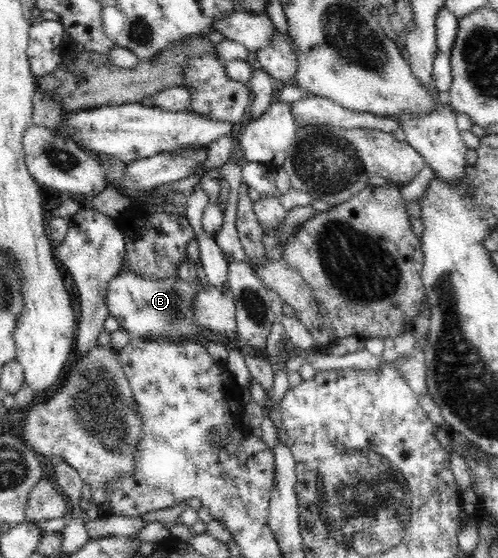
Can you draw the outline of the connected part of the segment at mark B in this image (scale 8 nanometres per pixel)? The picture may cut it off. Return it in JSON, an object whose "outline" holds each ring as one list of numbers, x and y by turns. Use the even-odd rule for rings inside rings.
{"outline":[[120,271,120,273,108,283,107,295,107,309,109,315,112,315,118,320,121,328,125,329,129,338,144,339,145,341,181,341,183,337,191,337,191,335,199,335,201,331,205,331,205,328,201,329,201,326,195,322,195,295,202,291,203,283,201,279,197,277,194,281,187,281,181,278,157,278,153,279,147,275,138,275,131,271]]}

